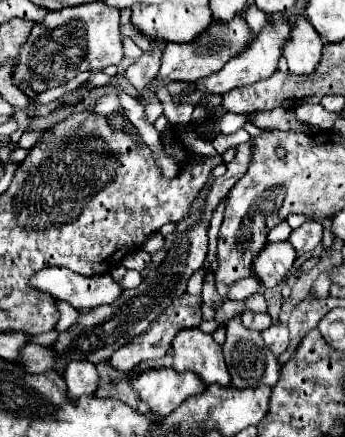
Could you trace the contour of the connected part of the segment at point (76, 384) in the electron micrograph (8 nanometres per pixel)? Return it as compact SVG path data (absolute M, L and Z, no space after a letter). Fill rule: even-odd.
M87 360L69 362L65 372L63 372L63 378L67 382L71 400L81 398L83 394L93 394L97 390L97 386L99 386L97 368L91 362L87 362Z

